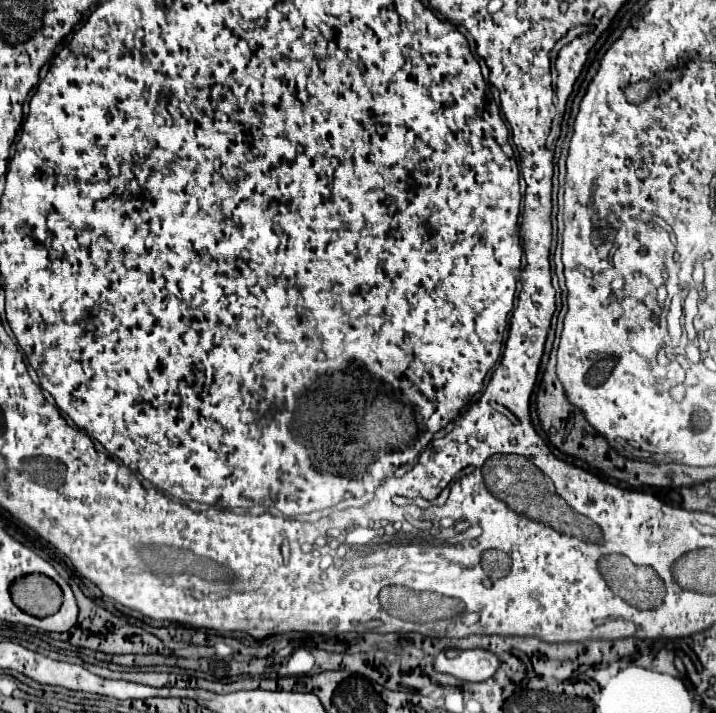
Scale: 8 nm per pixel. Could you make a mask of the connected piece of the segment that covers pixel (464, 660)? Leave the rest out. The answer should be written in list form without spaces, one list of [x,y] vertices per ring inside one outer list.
[[[442,650],[436,660],[434,668],[444,674],[452,674],[464,682],[484,682],[494,676],[500,668],[500,658],[488,650]]]

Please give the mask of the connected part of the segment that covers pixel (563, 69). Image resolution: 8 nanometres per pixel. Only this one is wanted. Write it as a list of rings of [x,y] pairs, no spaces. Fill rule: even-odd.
[[[610,14],[608,18],[600,18],[592,22],[592,32],[586,32],[578,38],[574,38],[570,44],[566,44],[556,58],[556,72],[558,72],[558,82],[556,82],[557,109],[564,112],[568,96],[572,94],[574,82],[578,80],[584,62],[588,58],[588,52],[596,44],[598,36],[604,32],[610,24]]]

